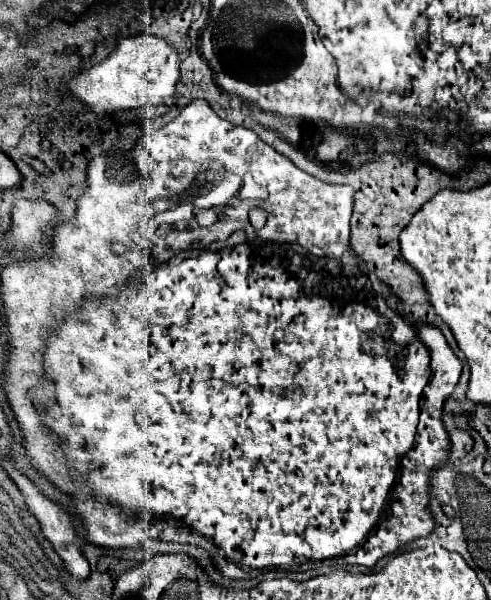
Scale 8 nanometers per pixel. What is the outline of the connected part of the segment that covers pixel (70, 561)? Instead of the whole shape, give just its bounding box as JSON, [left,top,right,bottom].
[56,551,90,581]

